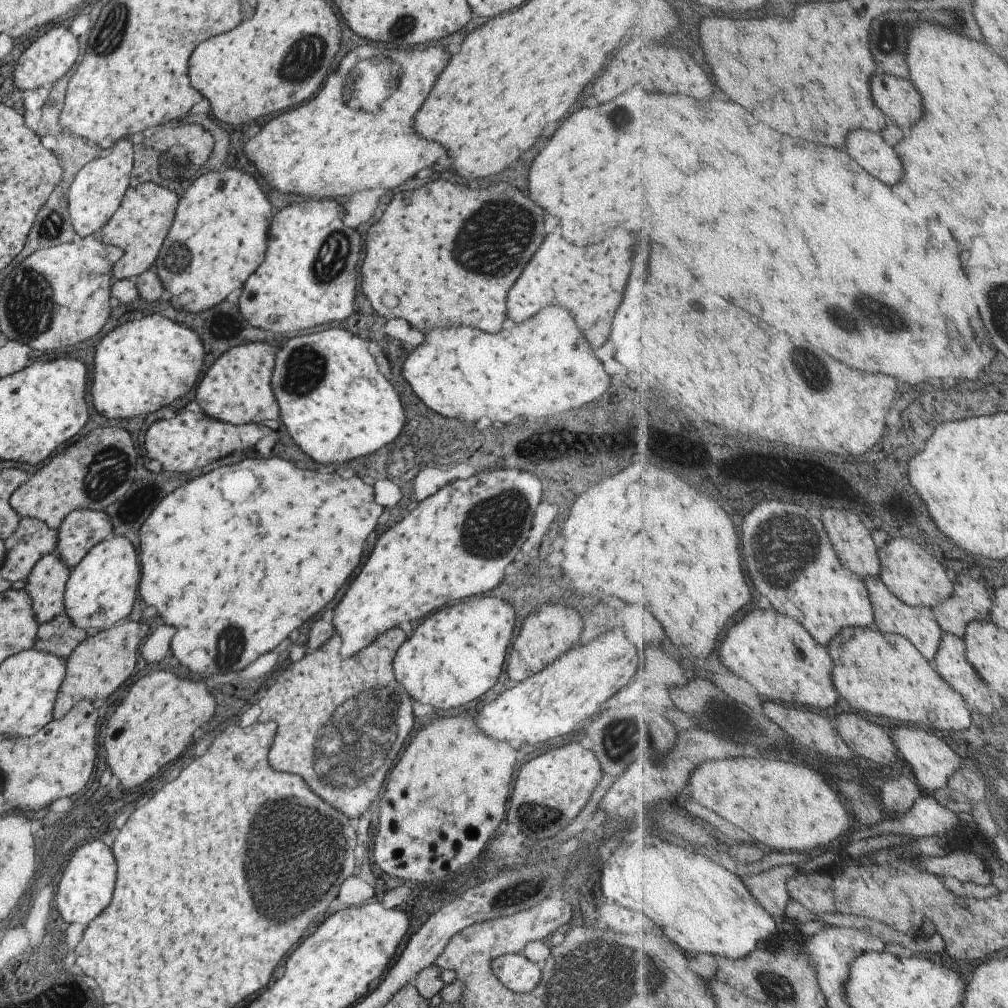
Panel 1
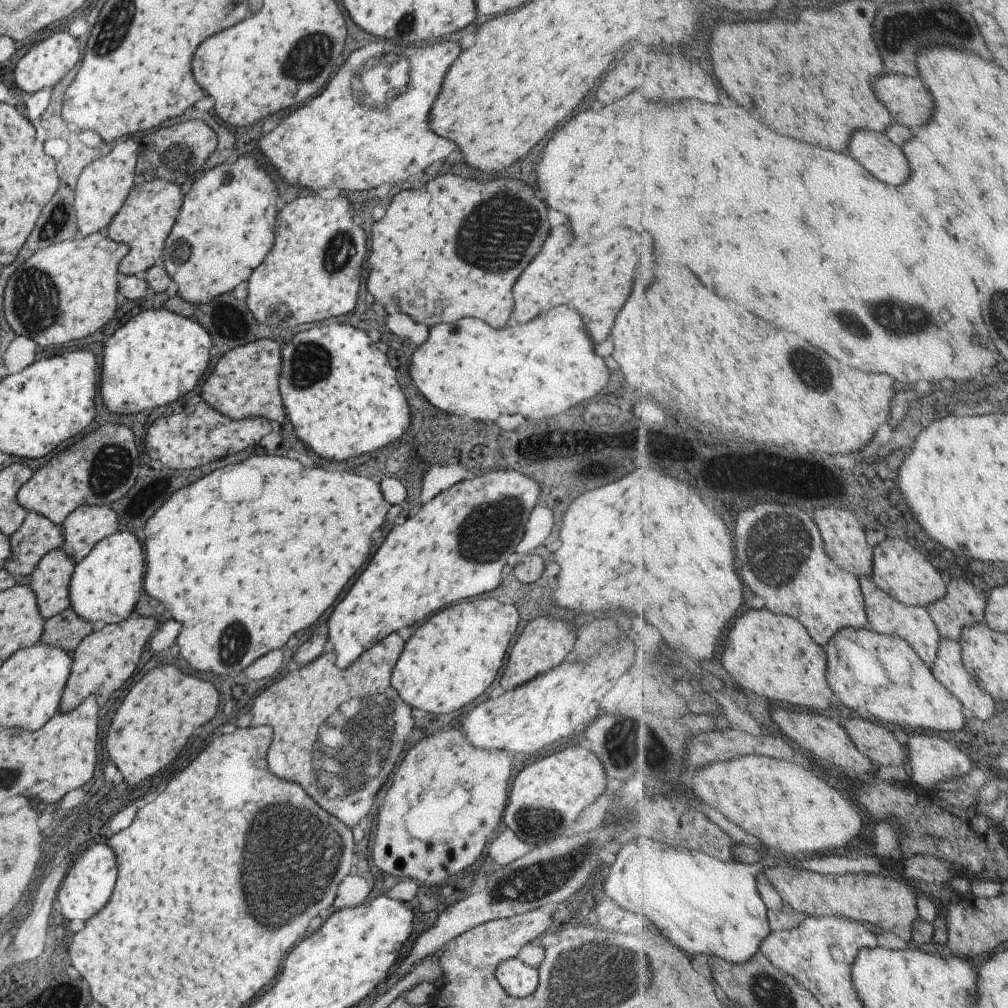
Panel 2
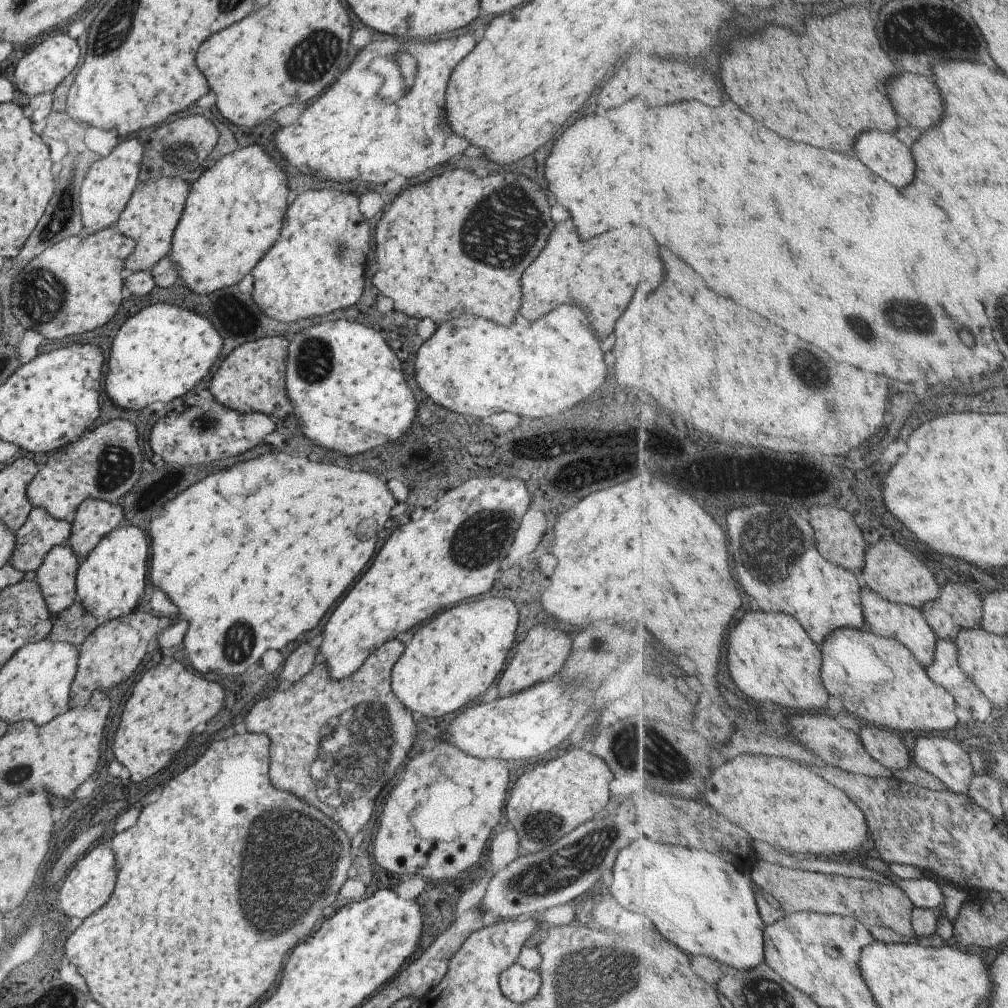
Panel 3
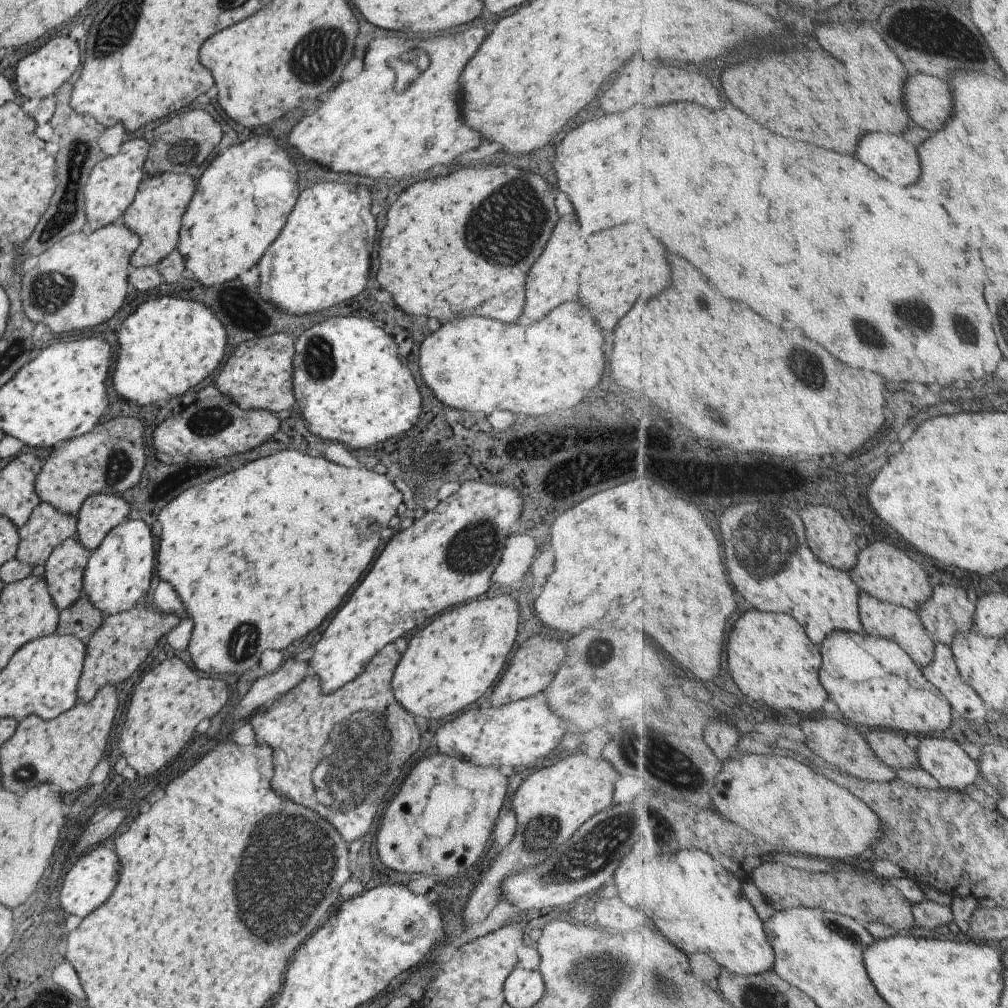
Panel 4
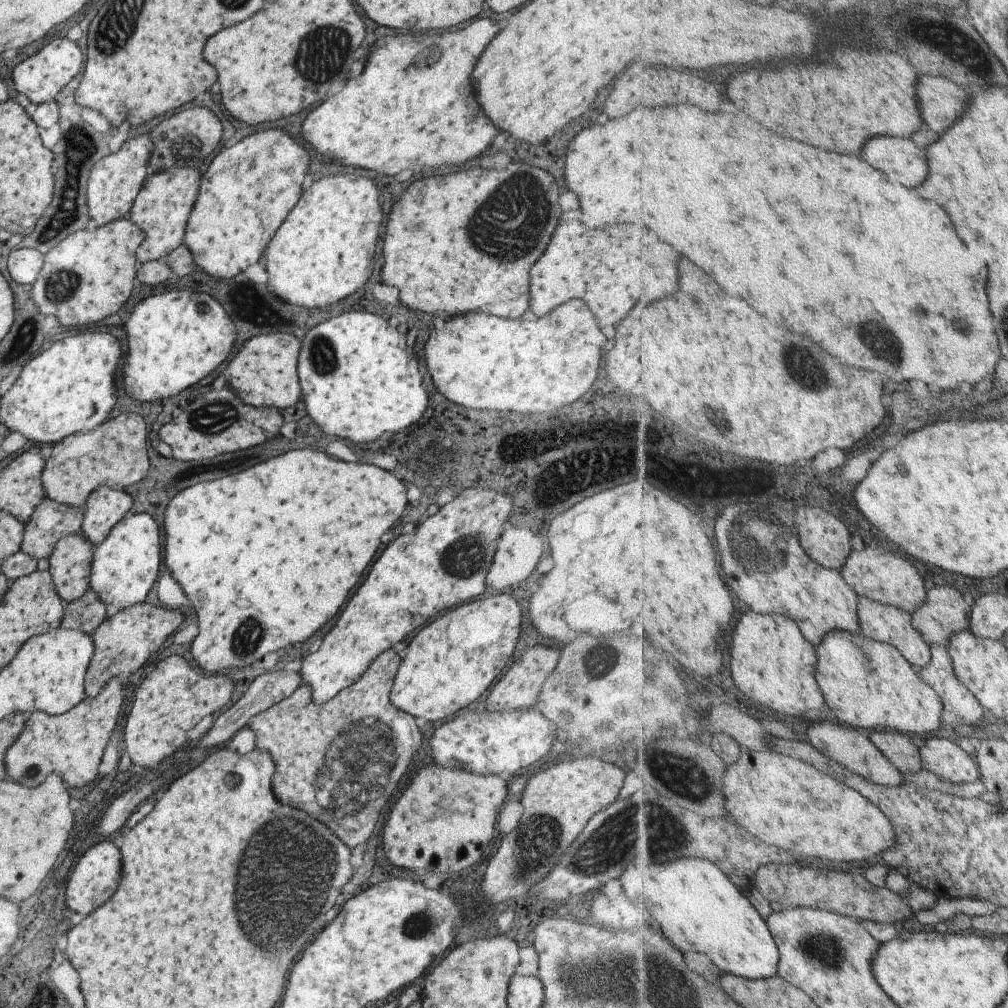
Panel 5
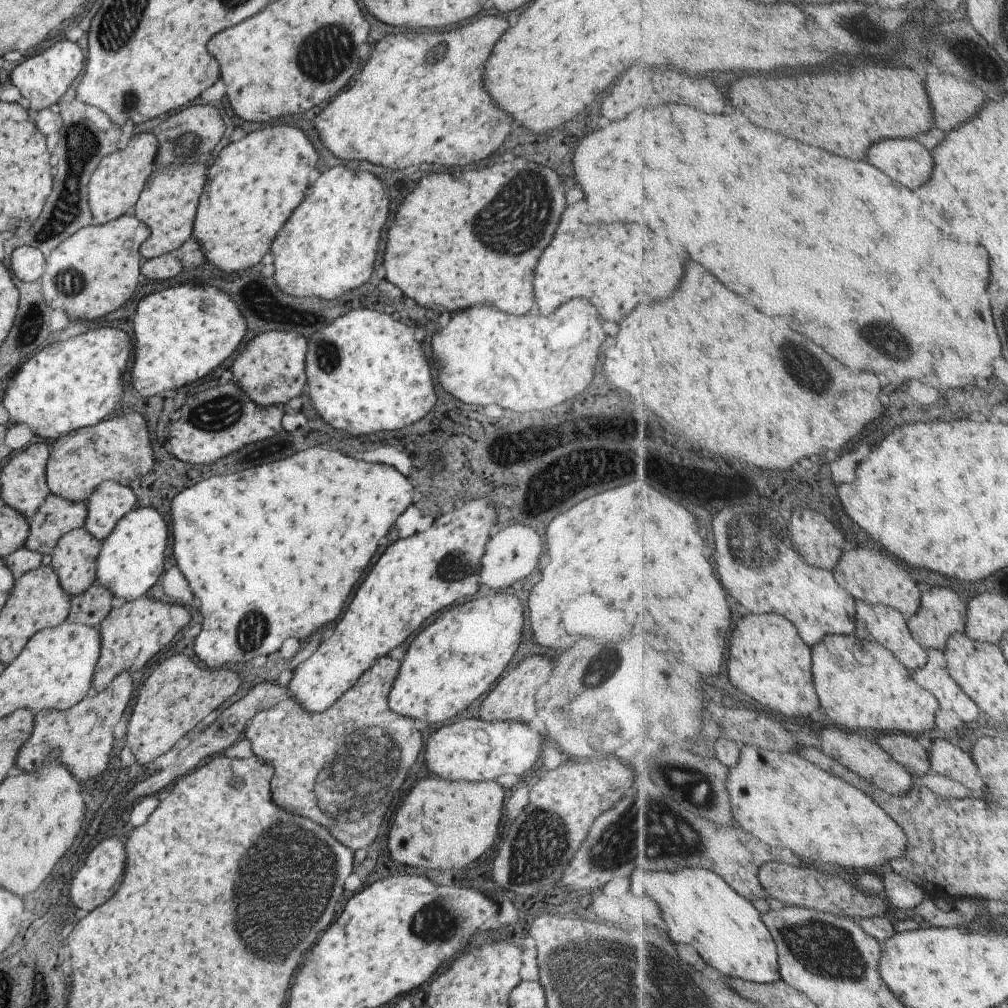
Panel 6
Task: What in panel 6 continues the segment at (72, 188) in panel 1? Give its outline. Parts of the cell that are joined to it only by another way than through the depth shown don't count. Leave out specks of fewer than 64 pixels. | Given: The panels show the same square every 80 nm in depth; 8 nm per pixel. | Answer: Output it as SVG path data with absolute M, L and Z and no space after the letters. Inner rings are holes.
M153 132L138 133L128 139L123 150L115 150L99 161L89 177L86 192L93 223L102 225L118 216L133 214L133 205L145 186L145 181L155 168L154 156L157 147L158 142Z

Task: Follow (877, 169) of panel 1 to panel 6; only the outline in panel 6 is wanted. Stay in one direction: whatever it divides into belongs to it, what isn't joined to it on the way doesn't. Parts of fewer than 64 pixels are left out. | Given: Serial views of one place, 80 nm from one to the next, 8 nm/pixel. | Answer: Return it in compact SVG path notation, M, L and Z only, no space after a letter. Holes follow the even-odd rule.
M915 138L885 139L873 144L869 162L909 188L929 182L933 172L931 152Z

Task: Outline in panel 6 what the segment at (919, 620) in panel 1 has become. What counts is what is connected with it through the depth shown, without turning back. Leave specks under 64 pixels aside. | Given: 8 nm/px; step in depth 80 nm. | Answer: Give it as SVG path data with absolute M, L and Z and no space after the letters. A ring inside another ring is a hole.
M857 600L857 634L881 642L893 650L909 670L917 670L927 664L927 650L915 642L908 621L900 610Z

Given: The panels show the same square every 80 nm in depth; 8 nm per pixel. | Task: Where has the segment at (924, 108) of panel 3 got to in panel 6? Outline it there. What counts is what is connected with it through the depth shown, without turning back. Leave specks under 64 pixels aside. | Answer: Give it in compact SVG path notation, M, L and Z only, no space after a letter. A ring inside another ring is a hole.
M930 70L928 75L925 76L925 88L932 100L934 124L945 134L959 128L969 118L973 118L979 112L981 102L985 102L989 98L977 85L938 71Z

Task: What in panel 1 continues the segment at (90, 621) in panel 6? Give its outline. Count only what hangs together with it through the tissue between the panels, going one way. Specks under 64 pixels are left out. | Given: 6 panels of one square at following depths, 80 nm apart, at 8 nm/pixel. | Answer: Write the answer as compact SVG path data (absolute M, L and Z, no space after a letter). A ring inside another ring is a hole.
M61 614L38 625L32 648L65 660L88 634L87 631L74 627L65 614Z

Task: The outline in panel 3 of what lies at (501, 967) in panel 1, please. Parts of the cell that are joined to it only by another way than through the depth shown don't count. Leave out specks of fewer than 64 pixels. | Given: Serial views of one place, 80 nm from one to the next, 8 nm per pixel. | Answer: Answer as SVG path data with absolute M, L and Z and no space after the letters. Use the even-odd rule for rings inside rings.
M515 962L499 973L498 981L504 997L517 1004L524 1003L538 994L540 972L523 968Z

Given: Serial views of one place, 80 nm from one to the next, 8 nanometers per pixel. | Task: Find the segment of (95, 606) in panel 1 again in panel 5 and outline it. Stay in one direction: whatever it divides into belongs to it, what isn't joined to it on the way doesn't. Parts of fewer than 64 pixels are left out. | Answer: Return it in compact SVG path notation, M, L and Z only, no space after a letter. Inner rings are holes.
M128 513L113 525L101 544L94 548L88 588L110 611L143 603L161 564L159 528L147 514Z

